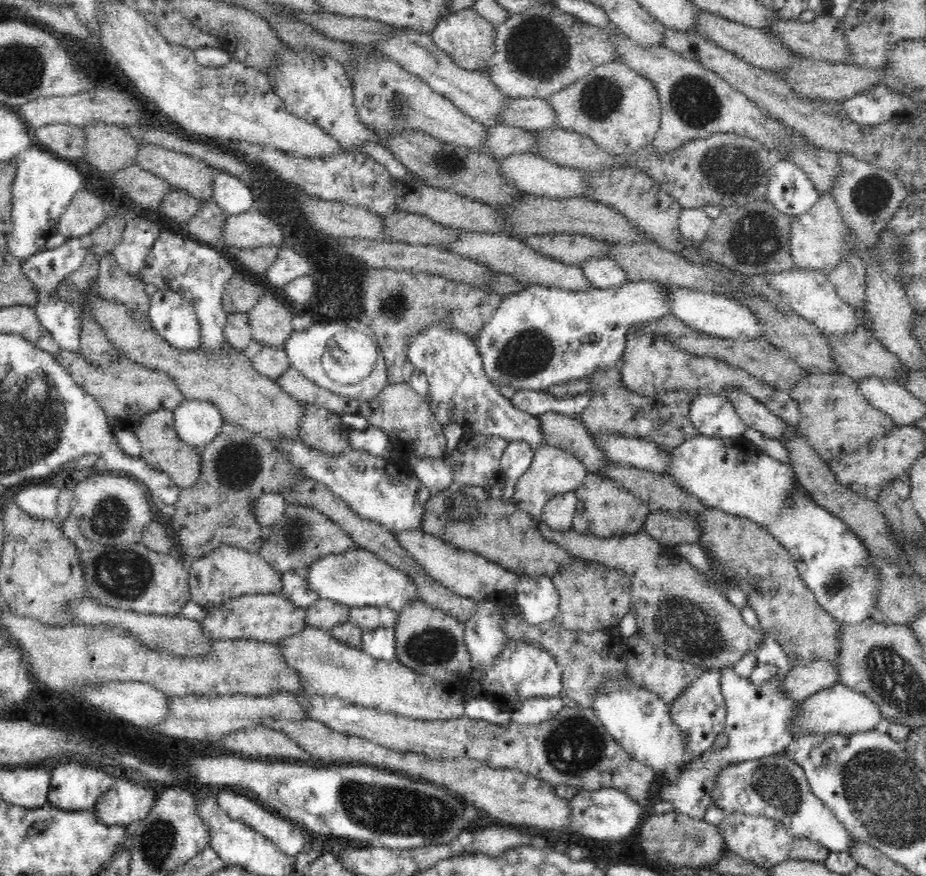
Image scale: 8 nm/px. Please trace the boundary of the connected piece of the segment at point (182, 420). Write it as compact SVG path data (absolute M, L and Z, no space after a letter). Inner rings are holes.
M184 399L174 410L174 428L182 443L199 451L215 440L224 424L215 404Z

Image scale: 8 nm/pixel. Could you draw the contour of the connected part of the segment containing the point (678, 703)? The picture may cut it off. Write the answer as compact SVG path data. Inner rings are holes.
M710 668L686 687L670 704L669 717L685 732L687 756L697 757L712 749L716 736L725 730L726 709L724 693L721 692L722 668Z

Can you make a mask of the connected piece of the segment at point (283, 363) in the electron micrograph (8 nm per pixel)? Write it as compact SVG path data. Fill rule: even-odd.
M262 341L250 342L250 345L242 352L250 359L250 363L260 375L274 381L277 381L287 369L291 368L286 351L265 345Z

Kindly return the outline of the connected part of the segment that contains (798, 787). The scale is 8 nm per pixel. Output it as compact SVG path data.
M772 755L728 764L718 772L711 796L713 804L727 814L766 816L782 823L795 837L804 837L822 844L830 852L851 853L855 844L845 825L835 818L828 806L814 796L805 770L796 761L785 756Z

